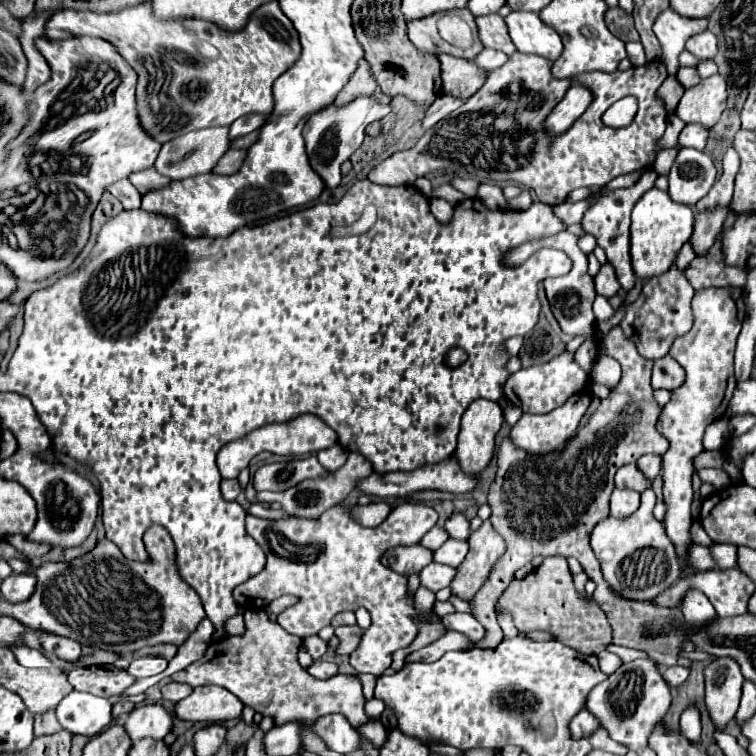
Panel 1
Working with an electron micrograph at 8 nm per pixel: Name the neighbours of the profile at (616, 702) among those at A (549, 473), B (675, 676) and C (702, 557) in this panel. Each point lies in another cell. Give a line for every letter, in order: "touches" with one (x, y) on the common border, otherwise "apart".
A: touches (655, 661)
B: touches (662, 678)
C: apart

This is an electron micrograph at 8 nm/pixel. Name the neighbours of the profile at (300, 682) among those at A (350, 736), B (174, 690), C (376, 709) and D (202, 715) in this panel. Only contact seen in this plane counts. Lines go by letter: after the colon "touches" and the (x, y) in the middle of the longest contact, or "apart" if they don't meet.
A: touches (338, 713)
B: touches (183, 683)
C: touches (364, 711)
D: touches (222, 687)

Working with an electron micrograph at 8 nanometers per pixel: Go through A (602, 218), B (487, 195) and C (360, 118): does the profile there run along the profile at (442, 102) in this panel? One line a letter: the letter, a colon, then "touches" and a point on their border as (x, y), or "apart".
A: apart
B: apart
C: apart

